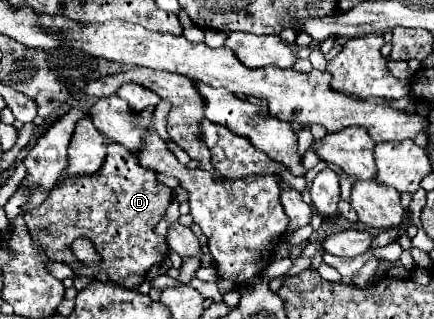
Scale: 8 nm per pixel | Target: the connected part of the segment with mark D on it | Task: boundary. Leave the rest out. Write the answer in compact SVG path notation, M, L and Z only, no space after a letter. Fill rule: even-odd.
M109 144L107 160L99 172L63 178L49 192L45 202L33 210L27 210L23 218L35 248L39 248L47 258L67 262L77 274L97 276L97 280L135 290L141 282L129 282L129 278L145 278L145 272L153 264L167 258L167 242L165 238L155 236L153 228L163 218L171 196L171 188L163 186L153 170L143 168L139 160L121 144ZM75 238L87 238L93 242L101 256L99 266L89 268L75 258L71 250Z

